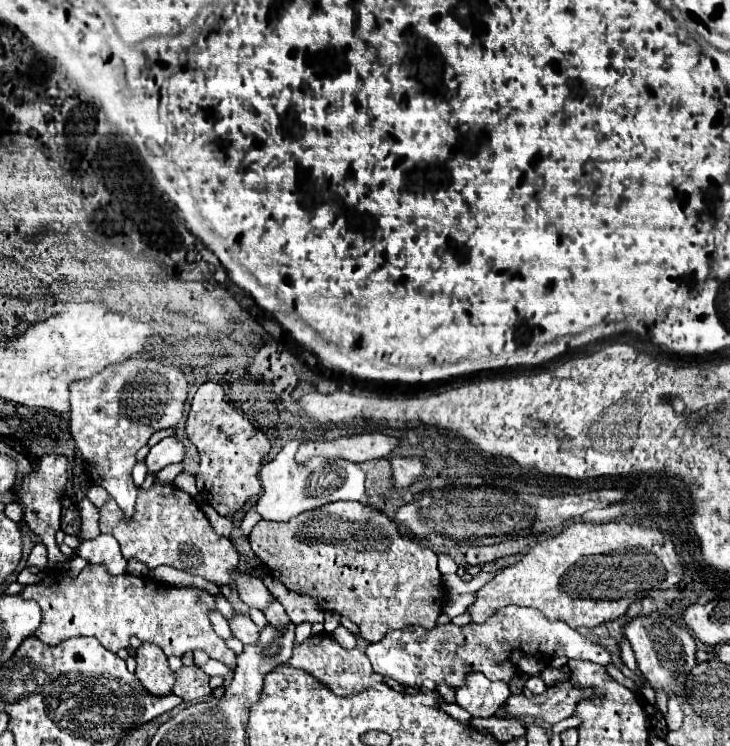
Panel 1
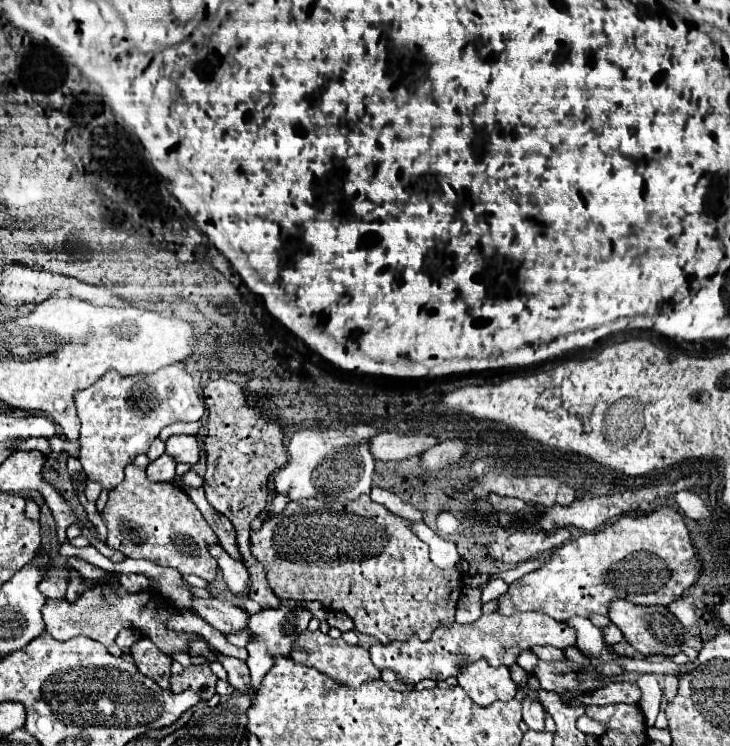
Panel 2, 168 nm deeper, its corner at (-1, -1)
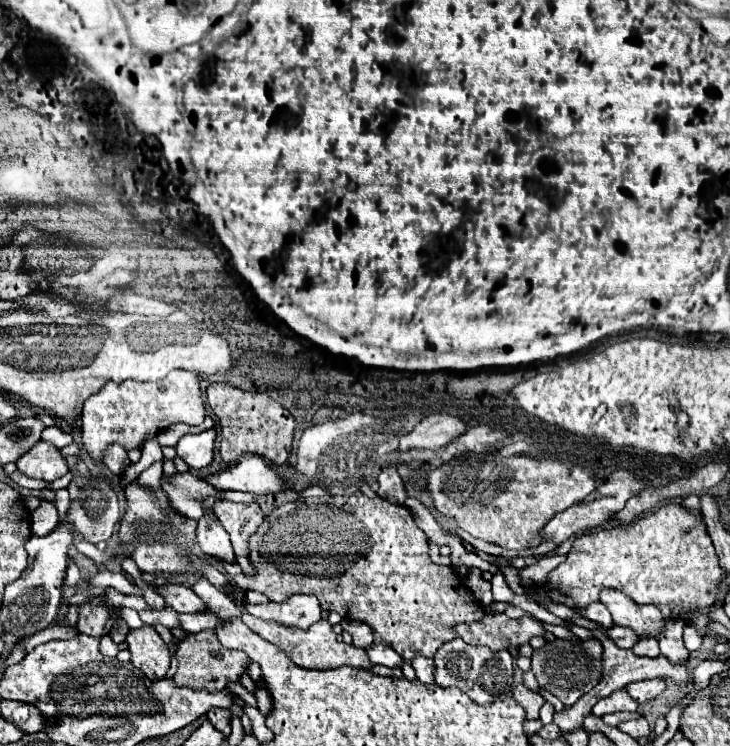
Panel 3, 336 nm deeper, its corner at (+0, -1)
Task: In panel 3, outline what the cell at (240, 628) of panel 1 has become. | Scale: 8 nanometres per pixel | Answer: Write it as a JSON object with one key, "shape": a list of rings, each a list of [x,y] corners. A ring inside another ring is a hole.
{"shape":[[[164,583],[160,587],[160,595],[166,599],[166,603],[170,607],[174,607],[178,613],[206,613],[208,605],[188,587],[182,585],[172,585],[172,583]]]}

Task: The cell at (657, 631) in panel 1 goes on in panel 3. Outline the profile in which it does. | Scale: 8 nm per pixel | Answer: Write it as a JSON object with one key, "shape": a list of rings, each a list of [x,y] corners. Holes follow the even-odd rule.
{"shape":[[[606,589],[600,593],[600,601],[610,611],[614,625],[632,629],[638,637],[660,637],[666,629],[668,619],[662,617],[660,609],[654,605],[638,605],[624,593]]]}

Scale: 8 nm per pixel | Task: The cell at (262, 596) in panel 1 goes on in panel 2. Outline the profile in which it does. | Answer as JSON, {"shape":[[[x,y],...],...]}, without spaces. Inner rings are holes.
{"shape":[[[219,543],[211,545],[209,553],[219,563],[219,569],[223,571],[223,577],[225,577],[229,589],[237,597],[247,597],[249,595],[249,573],[245,569],[245,565],[237,559],[229,557],[229,553]]]}

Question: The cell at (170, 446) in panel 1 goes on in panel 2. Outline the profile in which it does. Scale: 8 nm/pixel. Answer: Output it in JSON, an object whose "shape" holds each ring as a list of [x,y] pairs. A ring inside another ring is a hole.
{"shape":[[[173,435],[167,441],[167,453],[177,463],[189,463],[195,465],[201,455],[201,443],[193,435]]]}

